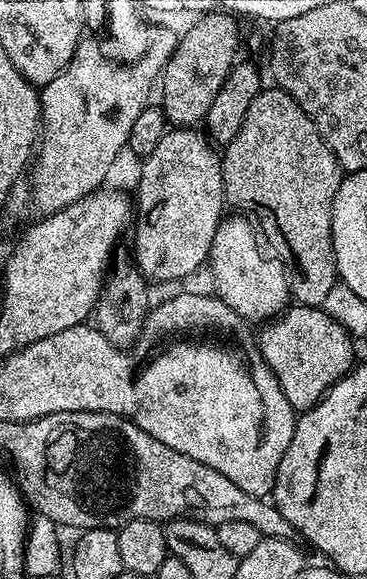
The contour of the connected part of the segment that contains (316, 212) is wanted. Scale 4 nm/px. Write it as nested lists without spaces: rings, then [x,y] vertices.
[[[260,89],[253,104],[249,104],[249,112],[245,112],[245,120],[237,136],[232,142],[226,143],[224,150],[227,151],[222,151],[223,196],[230,205],[232,202],[239,209],[236,211],[264,210],[279,225],[280,232],[287,237],[287,254],[291,257],[290,269],[293,272],[287,275],[290,297],[300,306],[322,307],[325,296],[333,292],[339,277],[333,252],[331,209],[345,174],[334,152],[327,147],[313,120],[305,116],[297,100],[293,100],[293,96],[283,90],[270,89]]]

